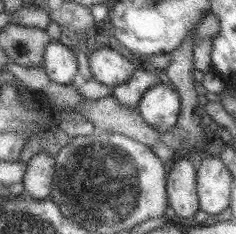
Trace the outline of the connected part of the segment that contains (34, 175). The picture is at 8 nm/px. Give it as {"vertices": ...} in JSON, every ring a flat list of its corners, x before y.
{"vertices":[[37,152,31,156,22,179,24,194,37,200,50,196,53,172,54,158,47,152]]}

